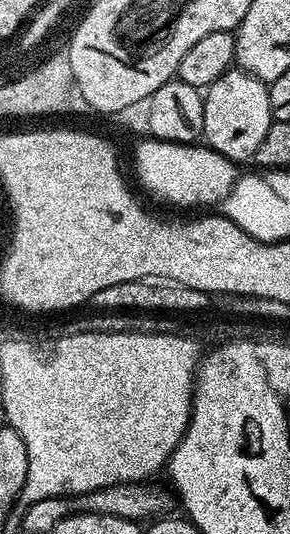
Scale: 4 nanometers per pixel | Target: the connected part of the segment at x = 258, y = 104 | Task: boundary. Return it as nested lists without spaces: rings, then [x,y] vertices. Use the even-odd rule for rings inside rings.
[[[230,67],[204,90],[203,96],[204,144],[233,162],[252,162],[259,151],[259,143],[263,143],[263,135],[267,135],[274,123],[269,85],[247,71]]]

